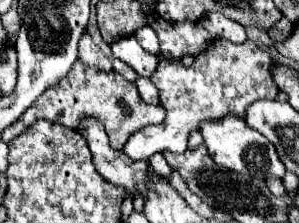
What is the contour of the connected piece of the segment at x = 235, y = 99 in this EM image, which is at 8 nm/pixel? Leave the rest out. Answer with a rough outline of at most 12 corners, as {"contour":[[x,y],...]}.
{"contour":[[214,39],[150,79],[166,119],[124,145],[134,161],[182,153],[202,119],[276,99],[270,55]]}

